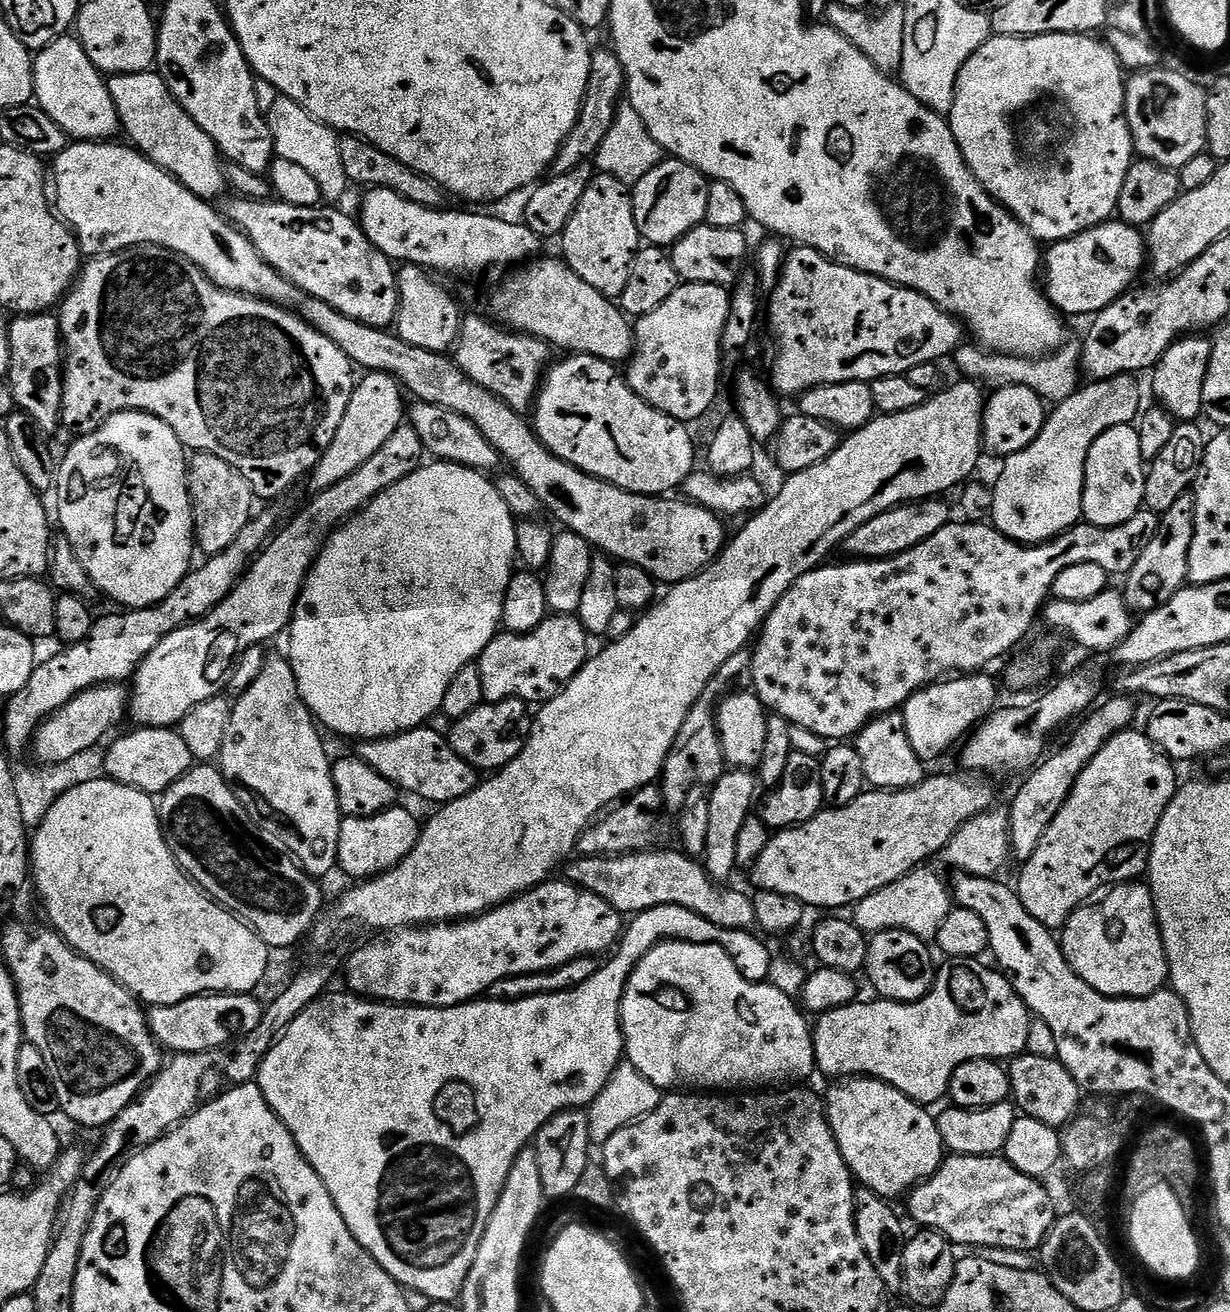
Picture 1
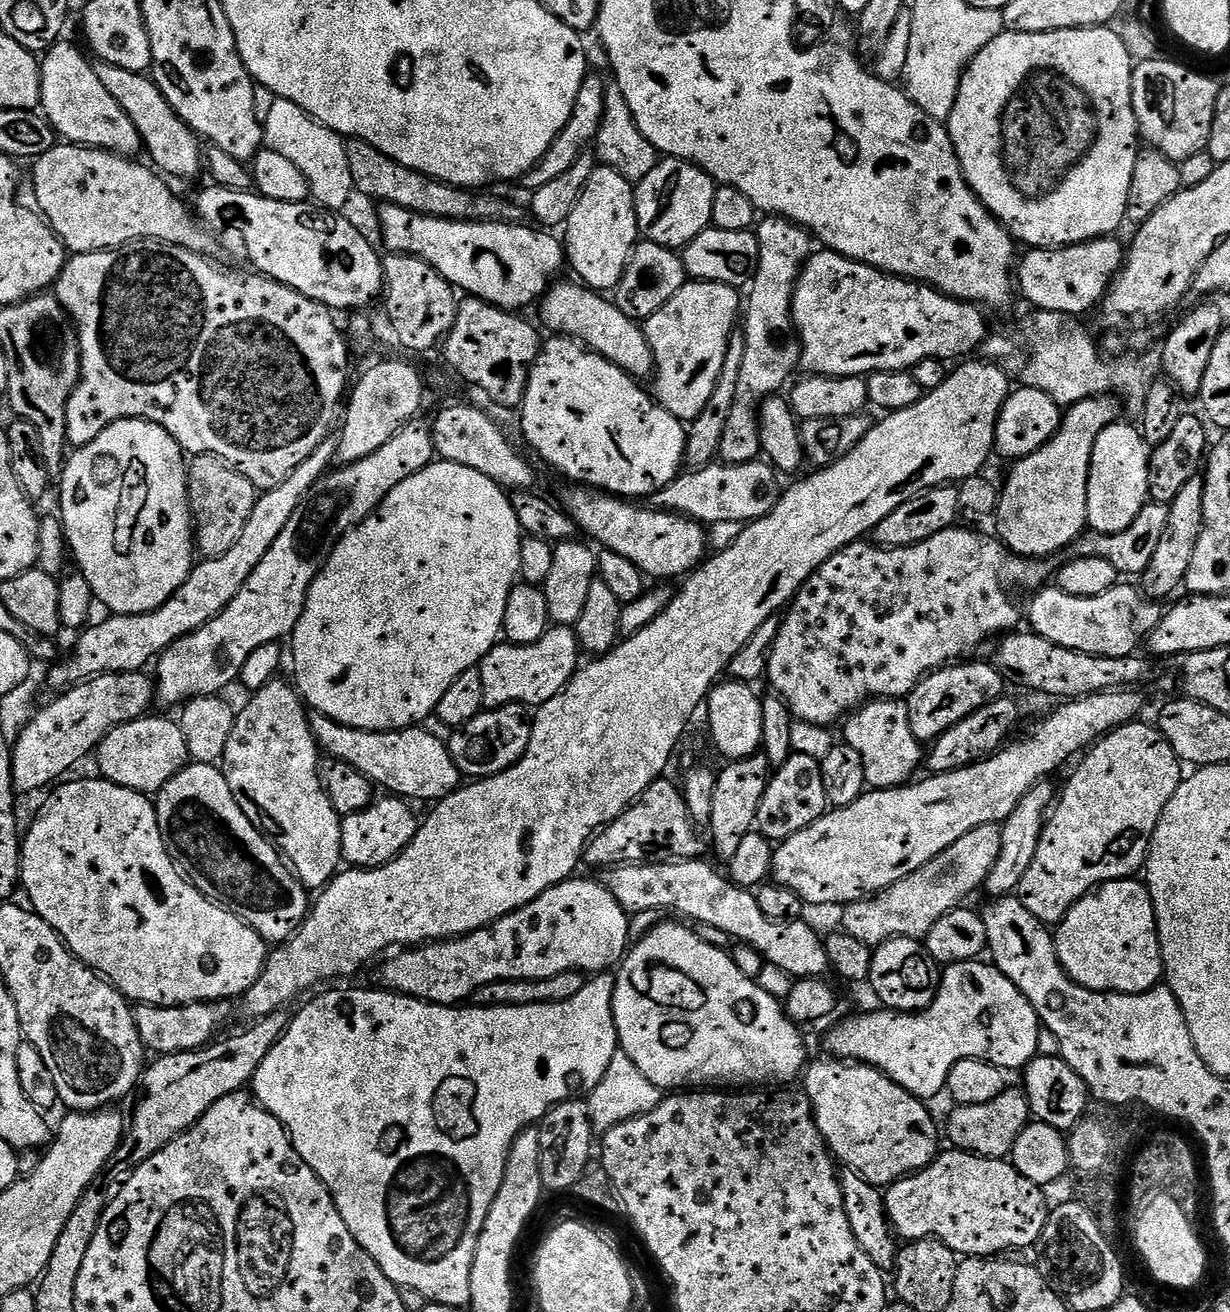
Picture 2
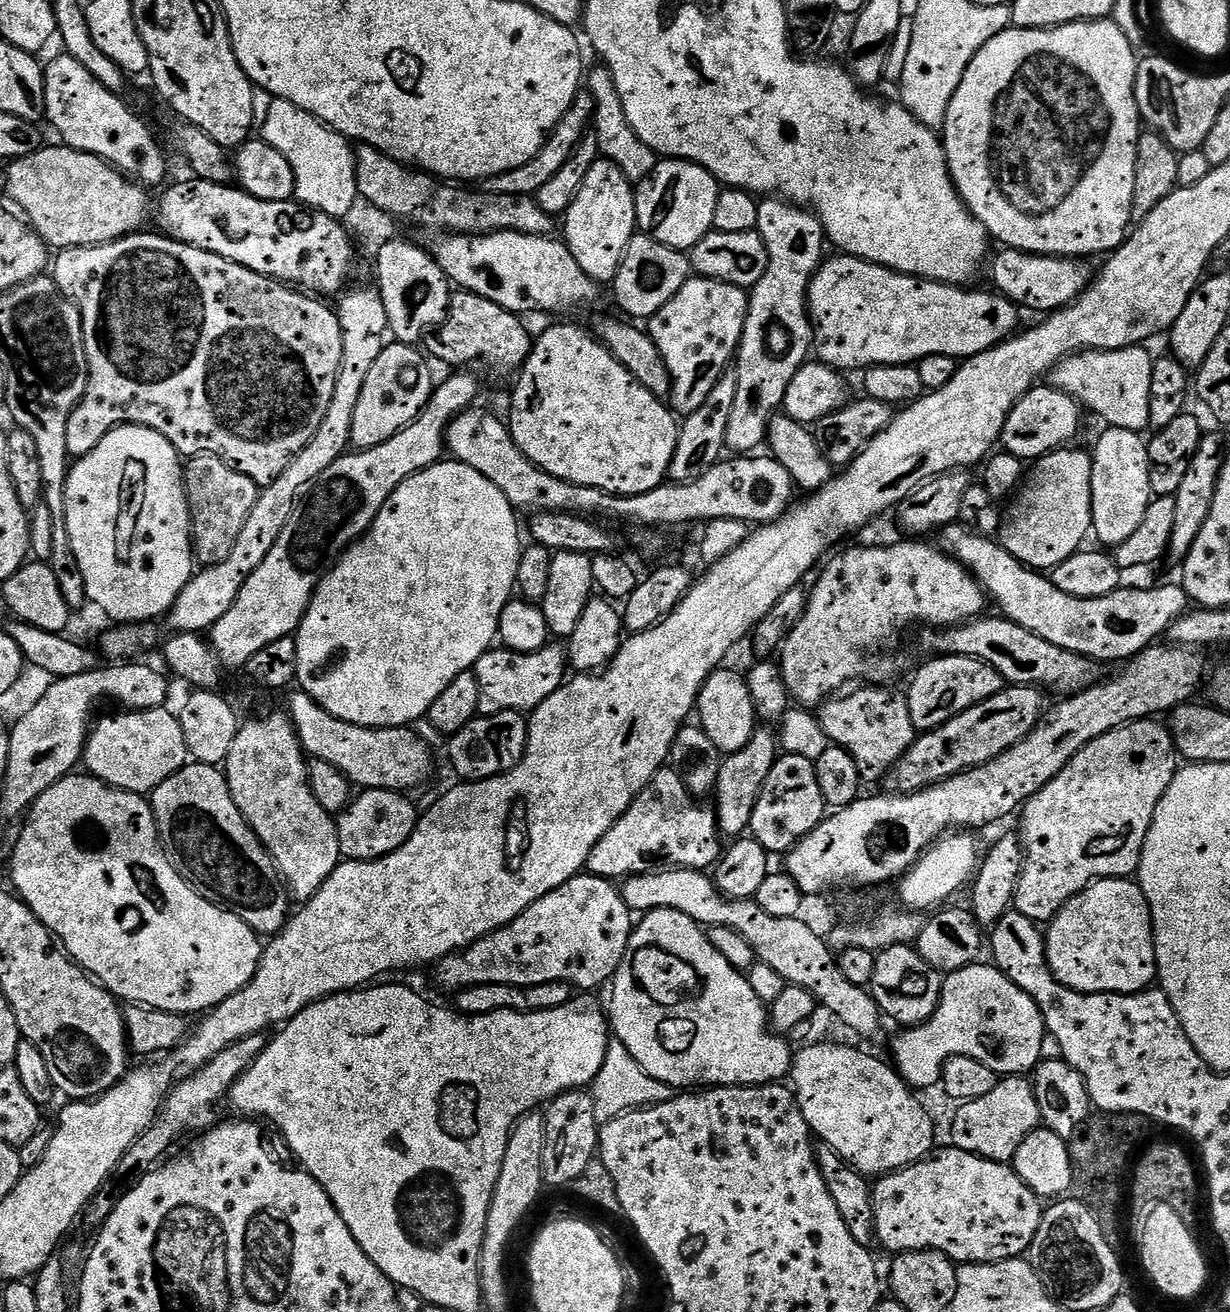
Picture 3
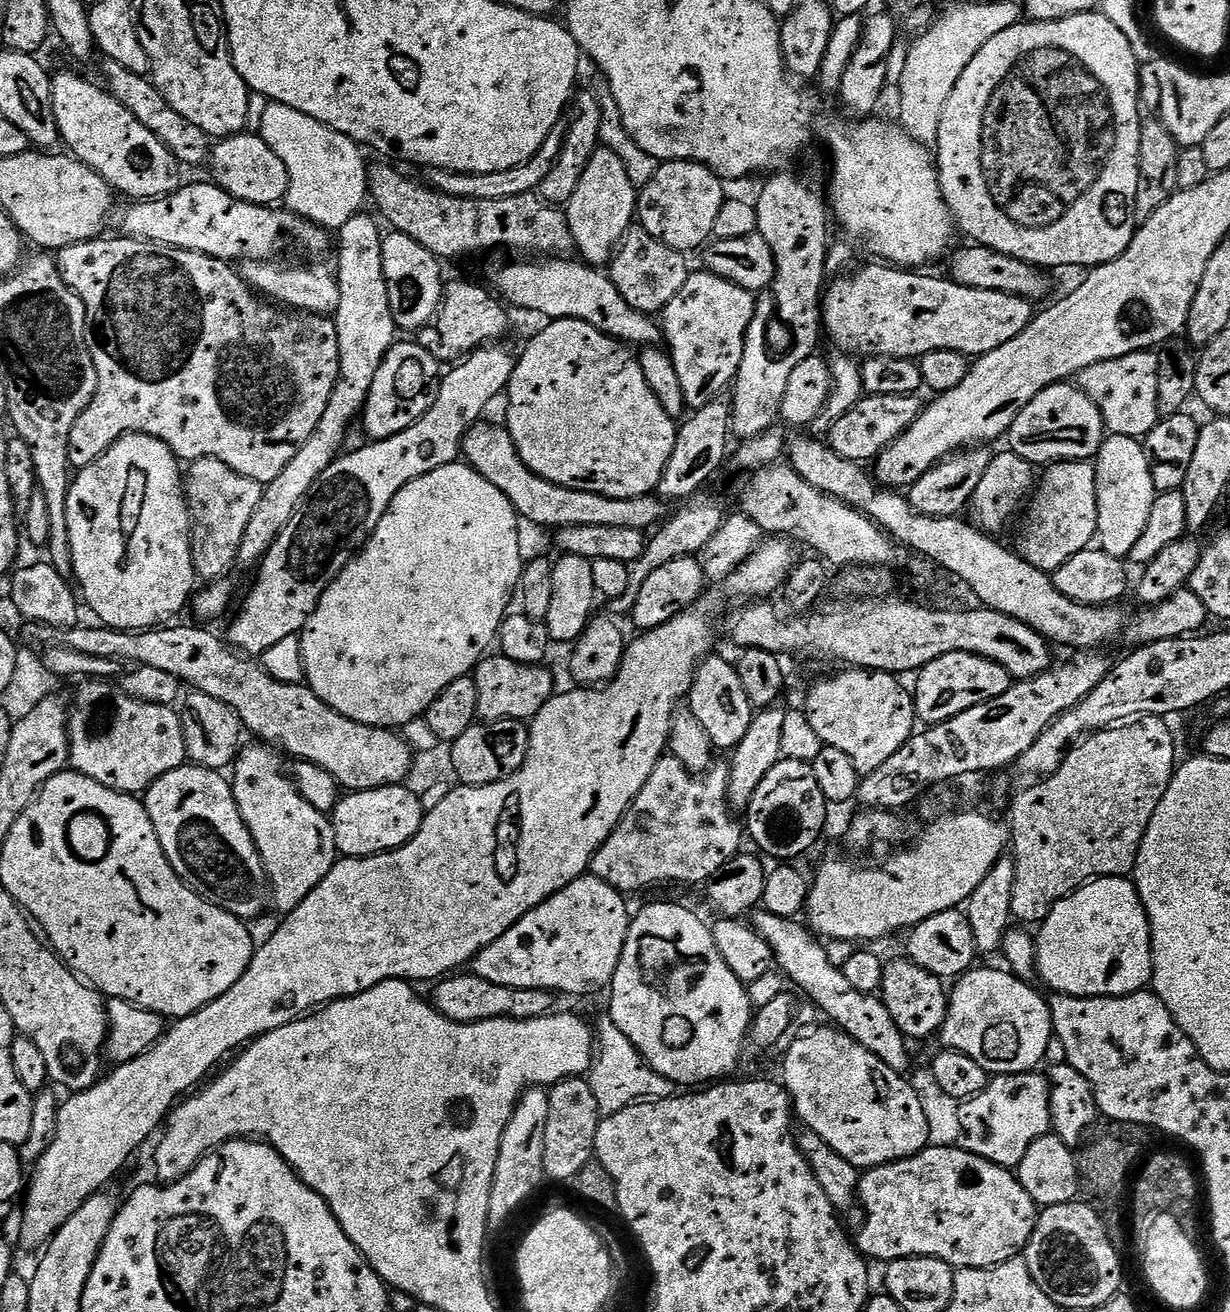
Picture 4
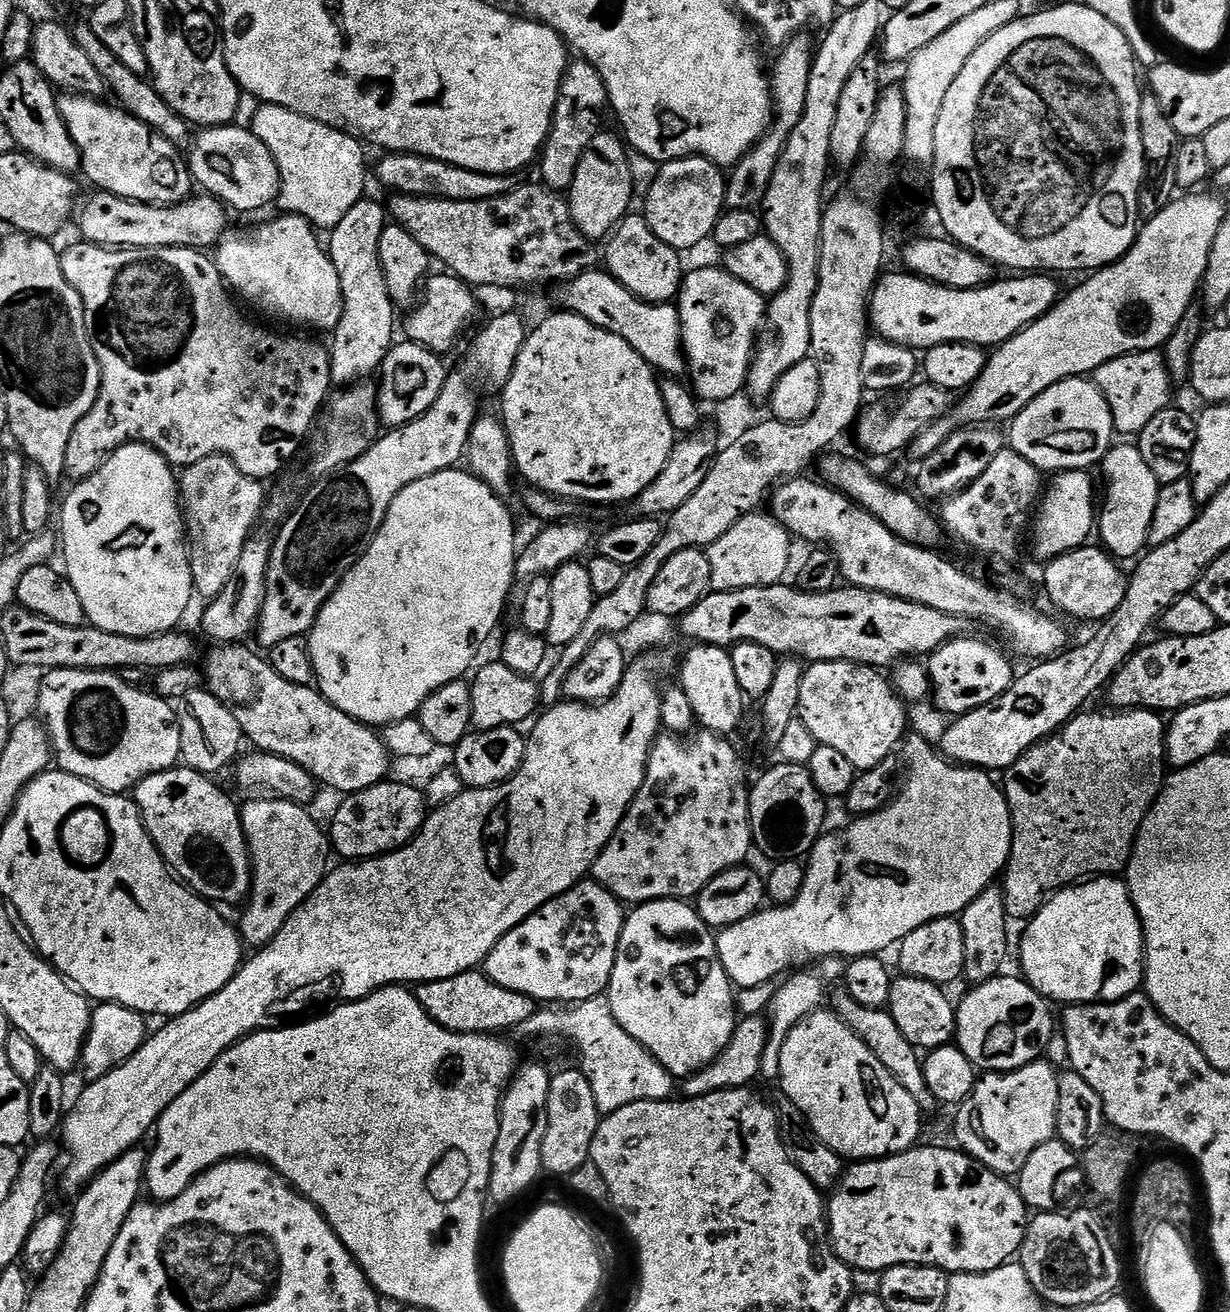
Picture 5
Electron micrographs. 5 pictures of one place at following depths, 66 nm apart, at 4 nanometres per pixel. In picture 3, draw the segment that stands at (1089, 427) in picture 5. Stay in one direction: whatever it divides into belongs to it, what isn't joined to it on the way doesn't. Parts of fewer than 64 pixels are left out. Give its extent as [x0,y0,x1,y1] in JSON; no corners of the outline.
[1002,386,1082,462]

